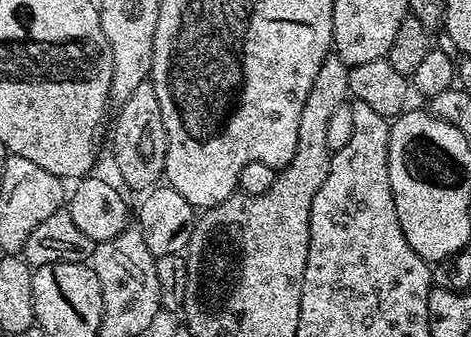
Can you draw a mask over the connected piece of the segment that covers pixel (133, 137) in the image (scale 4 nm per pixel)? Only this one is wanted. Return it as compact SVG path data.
M146 82L135 86L131 94L116 109L117 125L113 128L113 160L117 163L117 172L125 179L124 187L148 190L162 179L165 171L165 127L163 114L159 110L159 98L155 98L152 83Z

